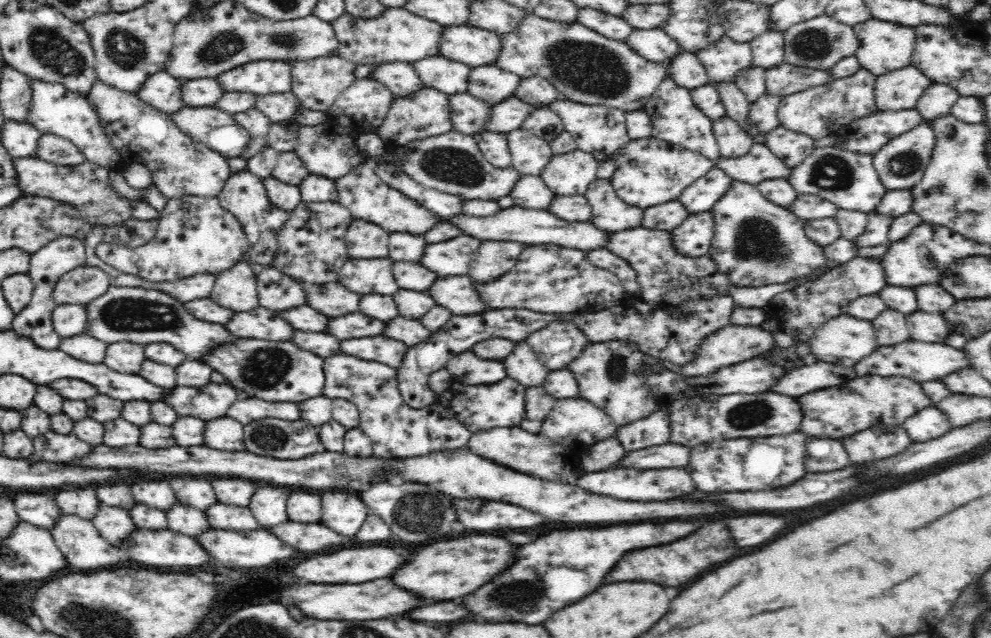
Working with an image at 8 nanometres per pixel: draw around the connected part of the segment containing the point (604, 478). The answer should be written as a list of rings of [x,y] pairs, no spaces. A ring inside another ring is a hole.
[[[614,468],[606,472],[594,472],[594,474],[582,474],[578,478],[578,486],[582,486],[588,492],[604,494],[620,500],[668,500],[676,496],[690,494],[694,490],[694,482],[690,474],[684,468],[666,468],[666,470],[630,470],[630,468]]]

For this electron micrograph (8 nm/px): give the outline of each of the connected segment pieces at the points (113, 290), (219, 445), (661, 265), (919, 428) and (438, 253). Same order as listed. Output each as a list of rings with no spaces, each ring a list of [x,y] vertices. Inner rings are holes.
[[[110,285],[100,298],[96,298],[86,307],[87,323],[85,333],[105,342],[107,345],[117,342],[132,342],[142,346],[165,342],[182,350],[188,358],[200,358],[208,350],[228,340],[235,340],[224,326],[192,318],[183,304],[168,294],[140,287],[117,287]]]
[[[218,418],[210,420],[206,424],[204,432],[204,445],[216,450],[230,452],[244,451],[244,436],[242,436],[242,424],[234,418]]]
[[[637,227],[630,230],[622,230],[612,234],[604,247],[614,255],[618,255],[622,260],[630,263],[630,267],[636,271],[636,281],[638,281],[639,298],[656,304],[660,307],[678,305],[686,300],[710,299],[716,296],[729,295],[730,279],[716,269],[716,263],[708,256],[700,258],[686,257],[672,247],[672,237],[670,232],[664,230],[650,230],[648,228]]]
[[[926,406],[918,414],[914,414],[914,418],[908,418],[904,422],[904,428],[908,430],[914,442],[926,442],[948,434],[947,432],[952,430],[952,425],[949,416],[946,416],[942,409]]]
[[[461,235],[450,240],[430,244],[422,252],[420,264],[430,271],[434,271],[438,277],[464,276],[470,266],[471,257],[478,250],[481,240],[468,235]]]

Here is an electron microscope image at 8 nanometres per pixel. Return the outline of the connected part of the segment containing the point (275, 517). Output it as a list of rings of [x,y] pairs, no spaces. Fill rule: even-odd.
[[[258,488],[248,507],[263,528],[270,528],[290,521],[287,498],[288,494],[280,488]]]

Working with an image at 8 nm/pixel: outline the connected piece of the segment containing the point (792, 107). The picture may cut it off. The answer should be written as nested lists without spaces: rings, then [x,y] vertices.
[[[861,68],[853,75],[829,81],[825,85],[810,87],[799,93],[781,97],[778,104],[778,121],[788,130],[810,136],[818,142],[821,138],[835,132],[842,125],[876,112],[874,100],[875,80],[877,76]]]

